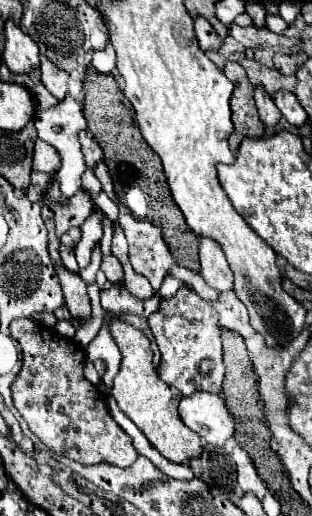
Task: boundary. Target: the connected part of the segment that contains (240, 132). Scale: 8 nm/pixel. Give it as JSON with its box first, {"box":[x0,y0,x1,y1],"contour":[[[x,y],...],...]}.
{"box":[223,62,265,154],"contour":[[[227,62],[223,68],[225,76],[235,84],[235,90],[231,94],[231,112],[233,112],[233,134],[229,136],[231,152],[235,154],[241,140],[245,136],[259,138],[265,134],[265,126],[261,124],[253,100],[253,86],[245,76],[245,70],[237,62]]]}

